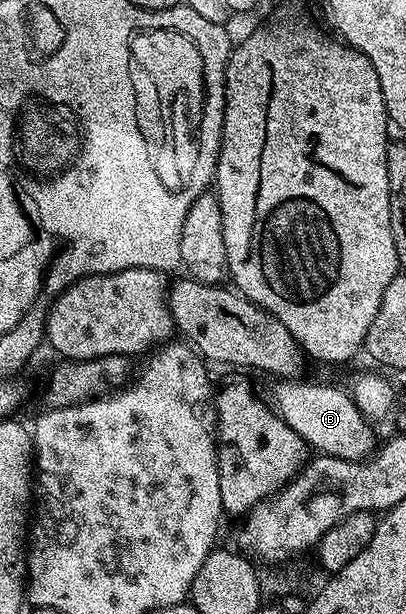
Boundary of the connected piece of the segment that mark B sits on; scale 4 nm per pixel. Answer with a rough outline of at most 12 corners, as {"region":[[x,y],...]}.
{"region":[[283,378],[268,401],[319,454],[365,460],[373,424],[345,388]]}

